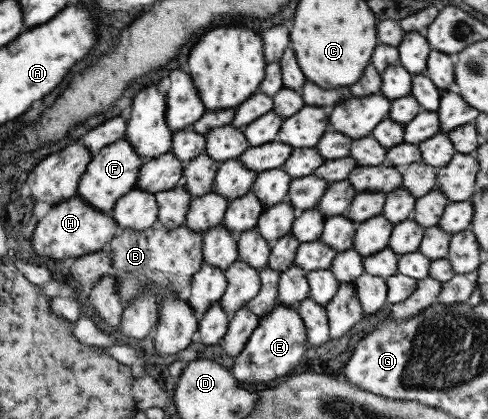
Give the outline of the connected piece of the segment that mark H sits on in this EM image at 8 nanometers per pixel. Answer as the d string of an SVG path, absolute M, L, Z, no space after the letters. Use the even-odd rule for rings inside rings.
M75 194L71 199L51 207L44 217L36 222L31 236L31 248L34 254L41 258L51 258L56 261L77 259L79 256L105 249L118 231L117 224L109 214L87 207L82 198L79 199Z

